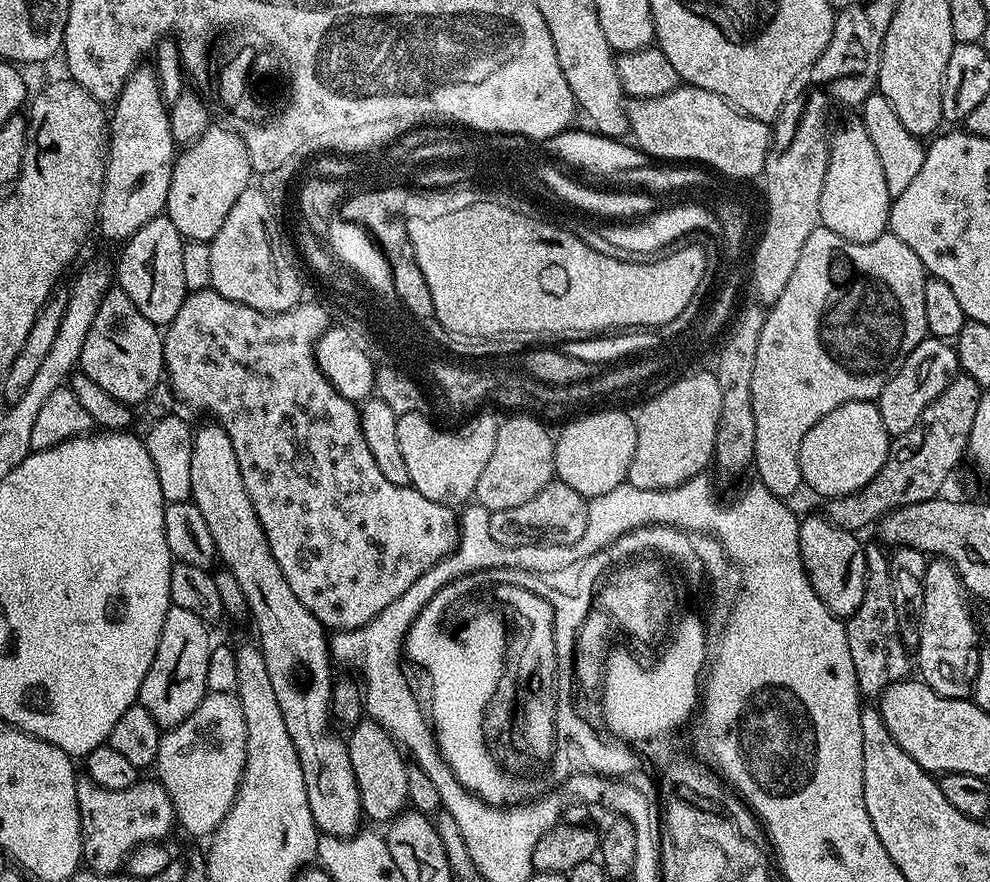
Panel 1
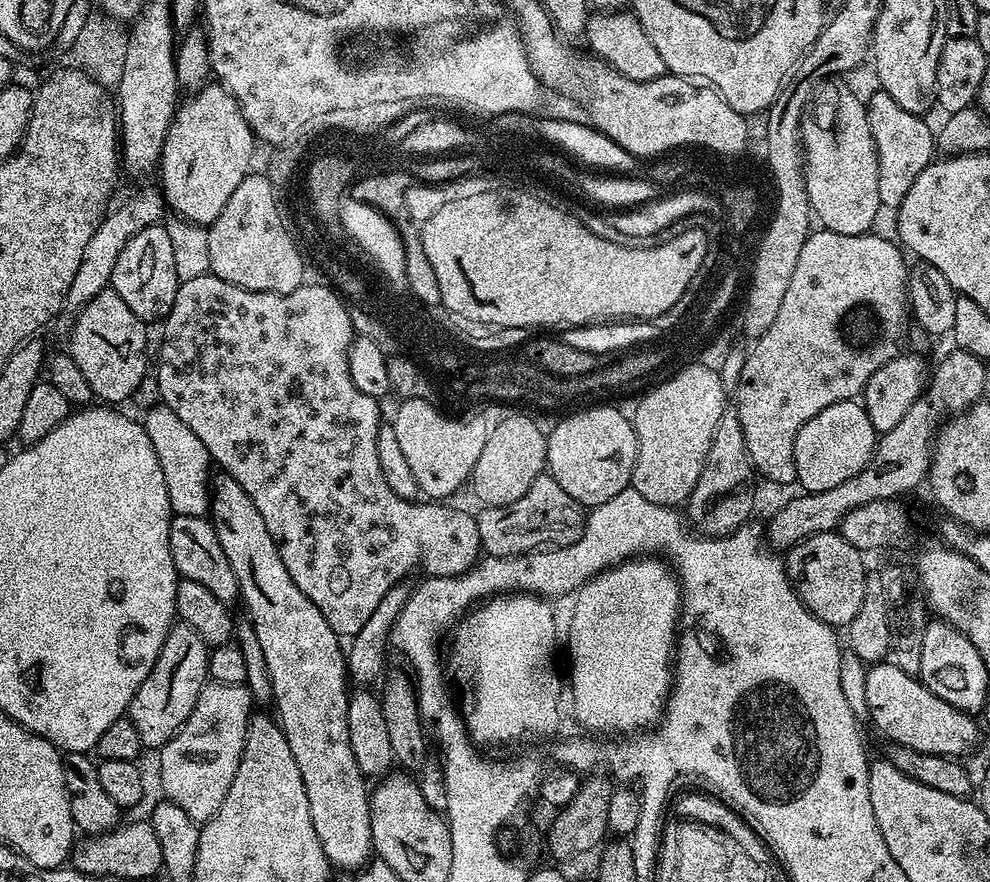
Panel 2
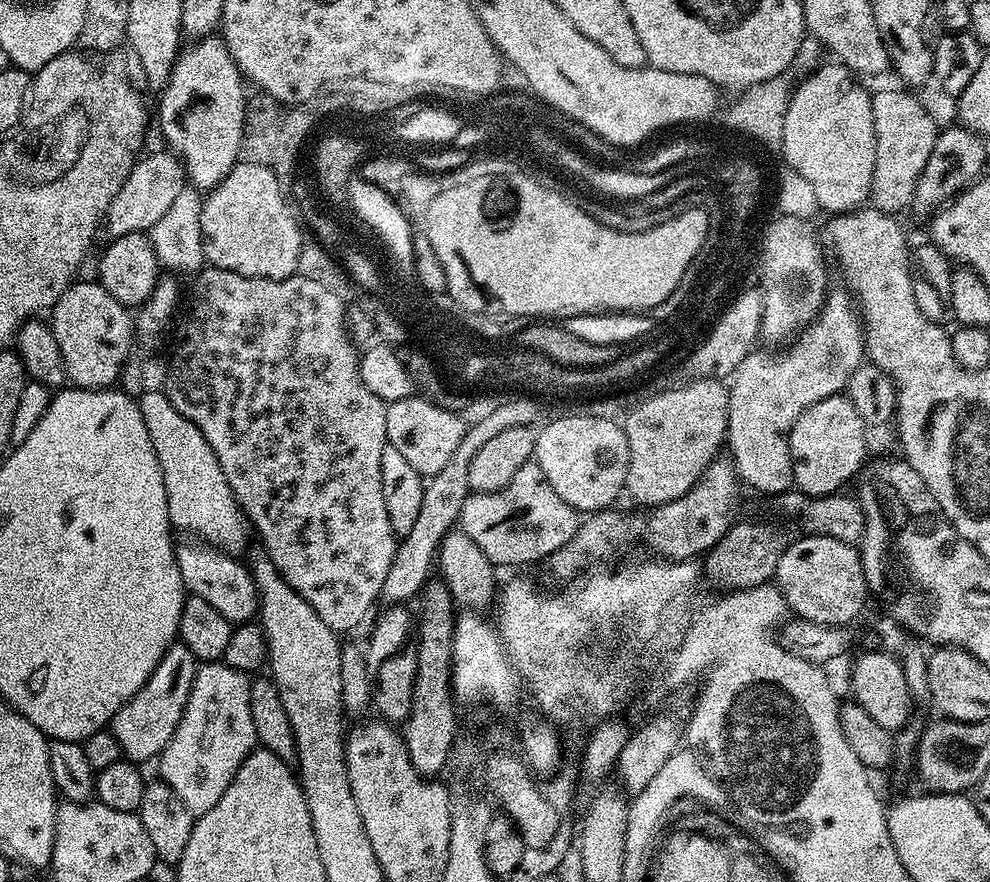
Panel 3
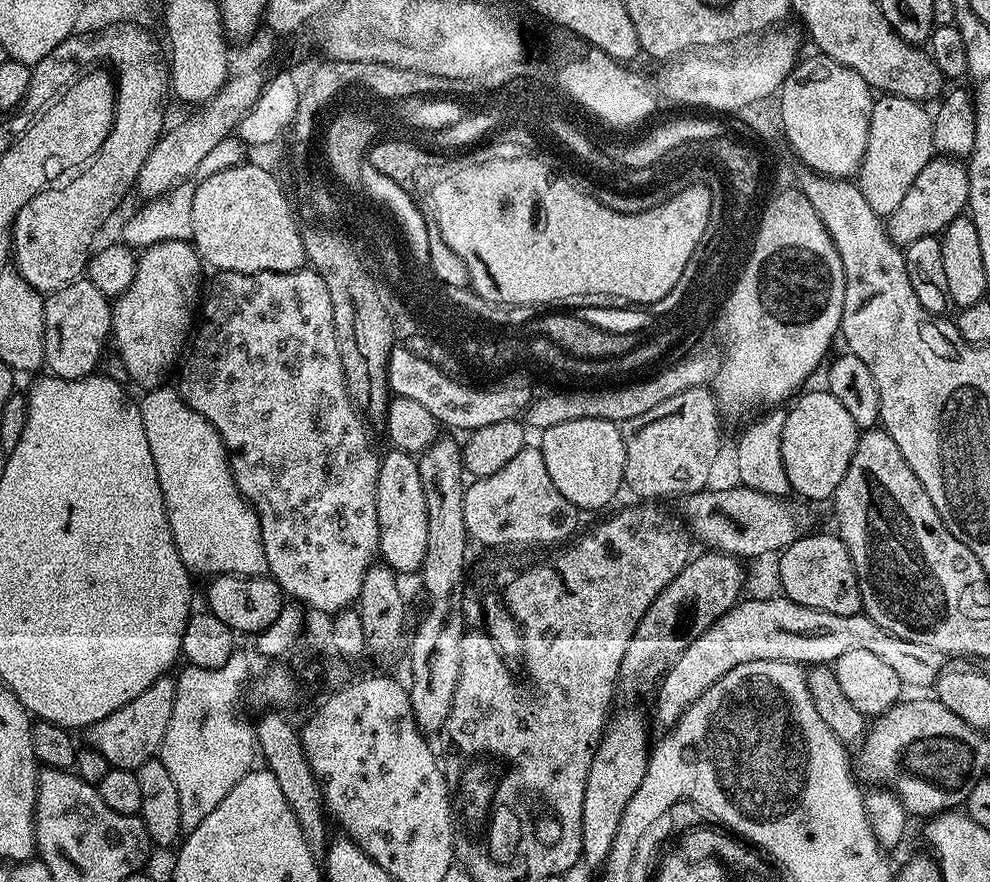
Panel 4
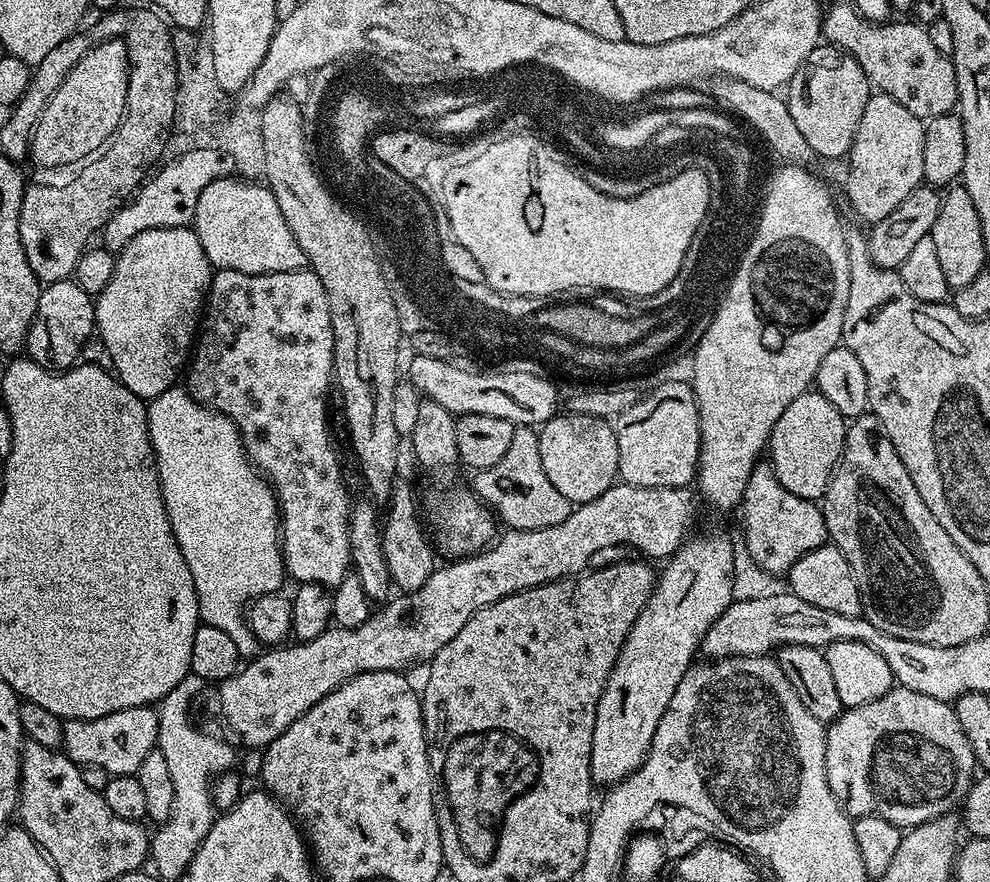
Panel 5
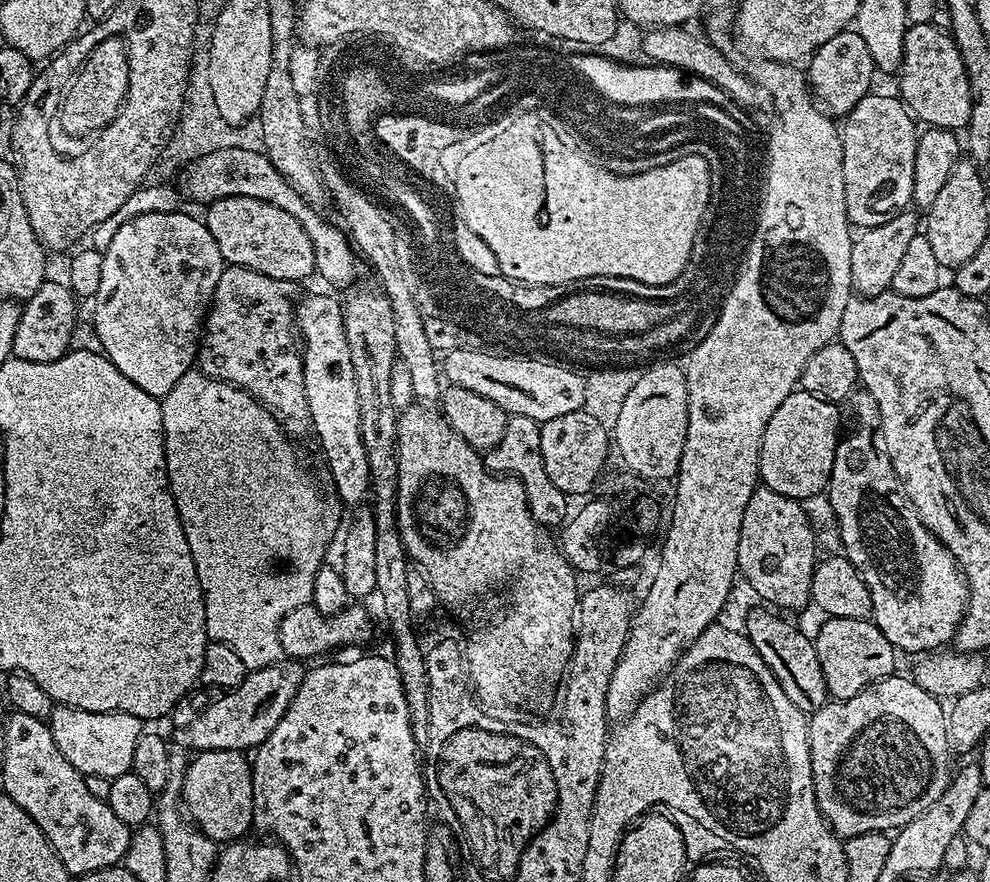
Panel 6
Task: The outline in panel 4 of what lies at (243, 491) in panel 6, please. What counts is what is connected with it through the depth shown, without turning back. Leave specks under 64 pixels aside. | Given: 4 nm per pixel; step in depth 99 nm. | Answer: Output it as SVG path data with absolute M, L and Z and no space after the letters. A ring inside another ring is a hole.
M161 386L159 388L150 388L143 393L144 397L139 397L140 413L142 414L142 426L146 429L146 442L150 442L150 454L154 454L154 470L158 470L158 482L162 486L162 498L164 505L168 511L168 521L170 522L170 530L174 538L174 546L178 550L178 554L182 558L182 562L188 567L189 573L197 574L201 572L204 578L214 576L263 576L268 571L268 563L266 562L266 554L262 546L262 530L260 523L256 517L256 511L252 509L251 504L244 499L244 495L238 490L238 486L232 477L232 471L228 465L228 451L224 449L222 438L218 434L218 430L214 430L214 426L210 426L210 422L206 418L202 418L202 414L198 414L198 410L194 410L190 406L186 406L186 402L179 394L175 387Z

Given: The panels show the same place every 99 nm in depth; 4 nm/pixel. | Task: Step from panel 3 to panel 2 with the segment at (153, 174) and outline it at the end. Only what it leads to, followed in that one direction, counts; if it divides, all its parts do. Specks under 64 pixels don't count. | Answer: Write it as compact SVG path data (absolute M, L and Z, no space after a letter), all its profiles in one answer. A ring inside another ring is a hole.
M155 187L148 188L137 200L128 200L124 205L113 207L107 224L99 227L92 243L86 244L82 263L78 271L74 273L74 282L70 282L70 290L64 299L64 308L72 311L72 314L79 313L96 295L105 291L112 283L112 271L114 262L118 262L118 254L122 254L122 246L138 234L138 230L146 230L146 226L161 223L160 215L166 212L164 197Z

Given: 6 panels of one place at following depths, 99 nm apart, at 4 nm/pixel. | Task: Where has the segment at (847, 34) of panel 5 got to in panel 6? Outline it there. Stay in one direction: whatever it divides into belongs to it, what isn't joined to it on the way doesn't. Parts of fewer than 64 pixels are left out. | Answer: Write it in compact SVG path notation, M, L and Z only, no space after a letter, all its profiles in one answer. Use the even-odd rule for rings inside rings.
M931 23L911 25L904 39L904 53L898 69L899 76L898 95L907 104L908 111L921 125L930 128L967 129L972 109L970 82L966 78L966 66L962 62L962 54L949 33L938 30Z

